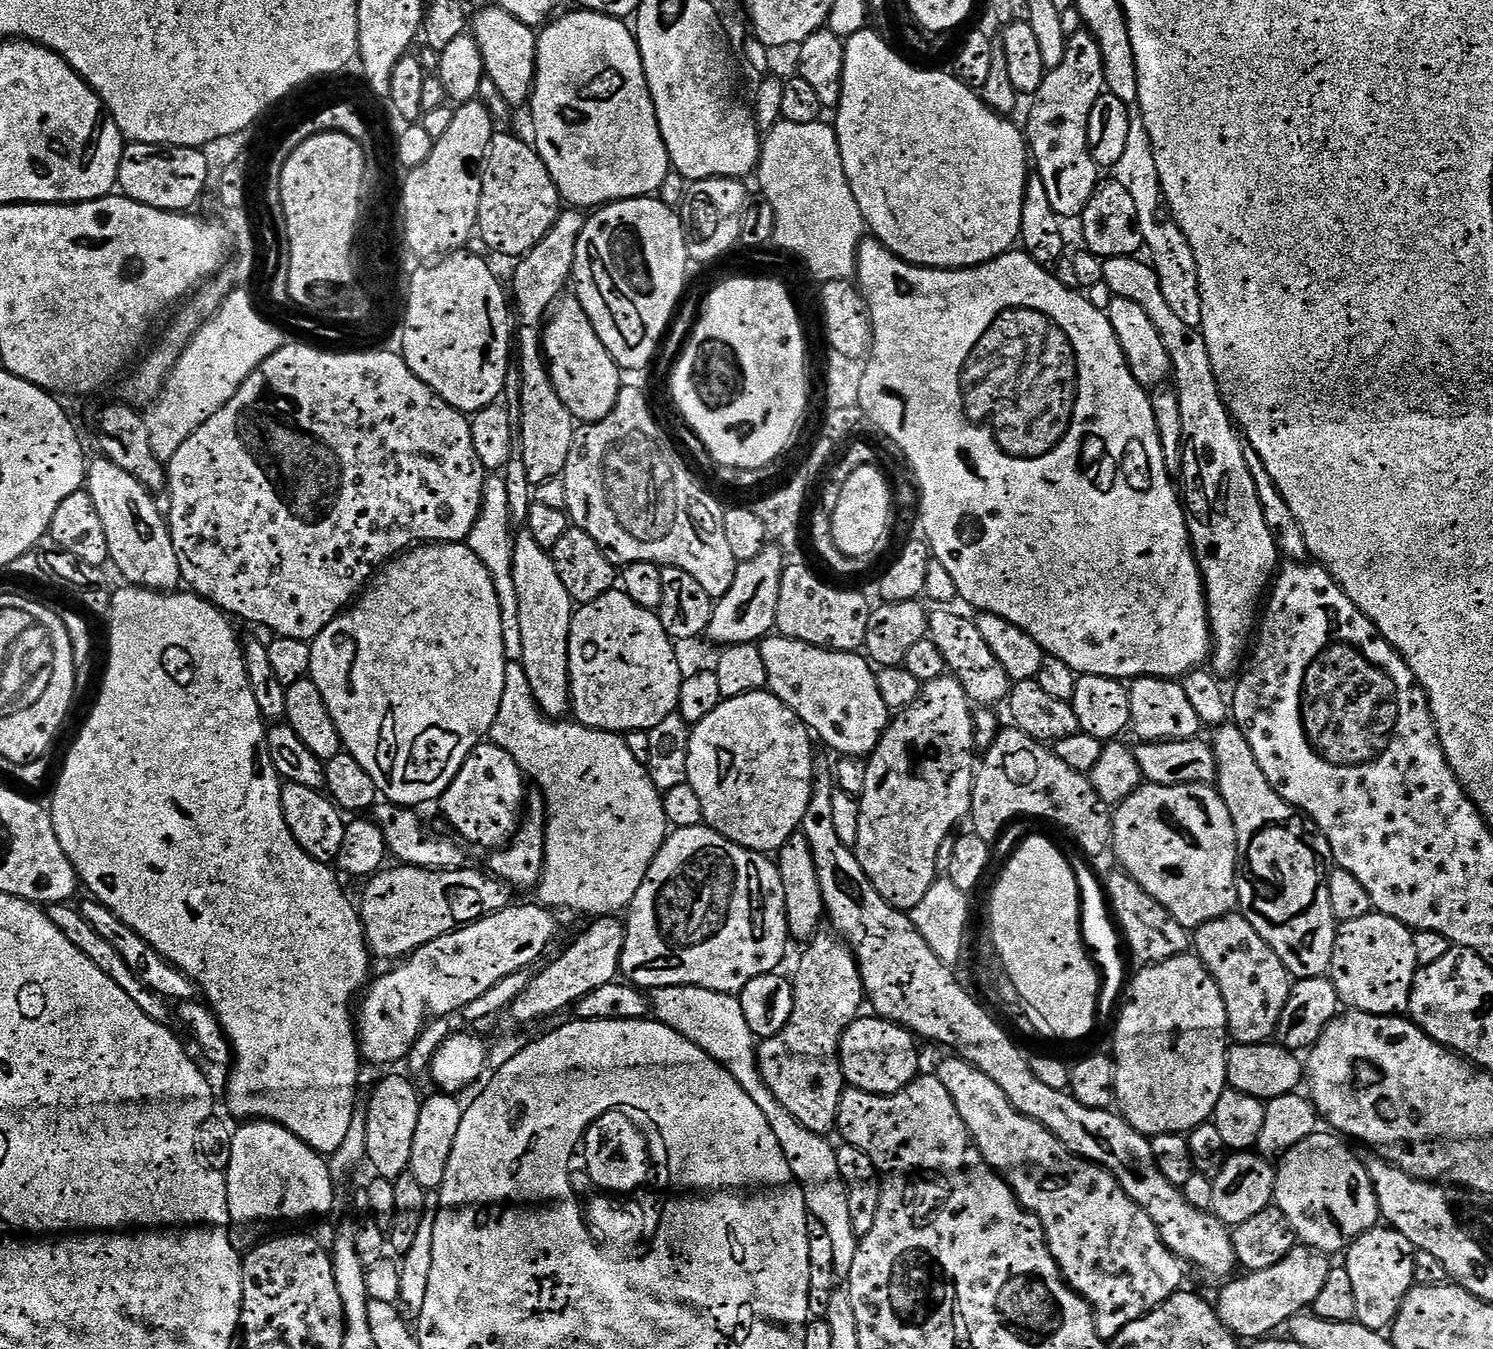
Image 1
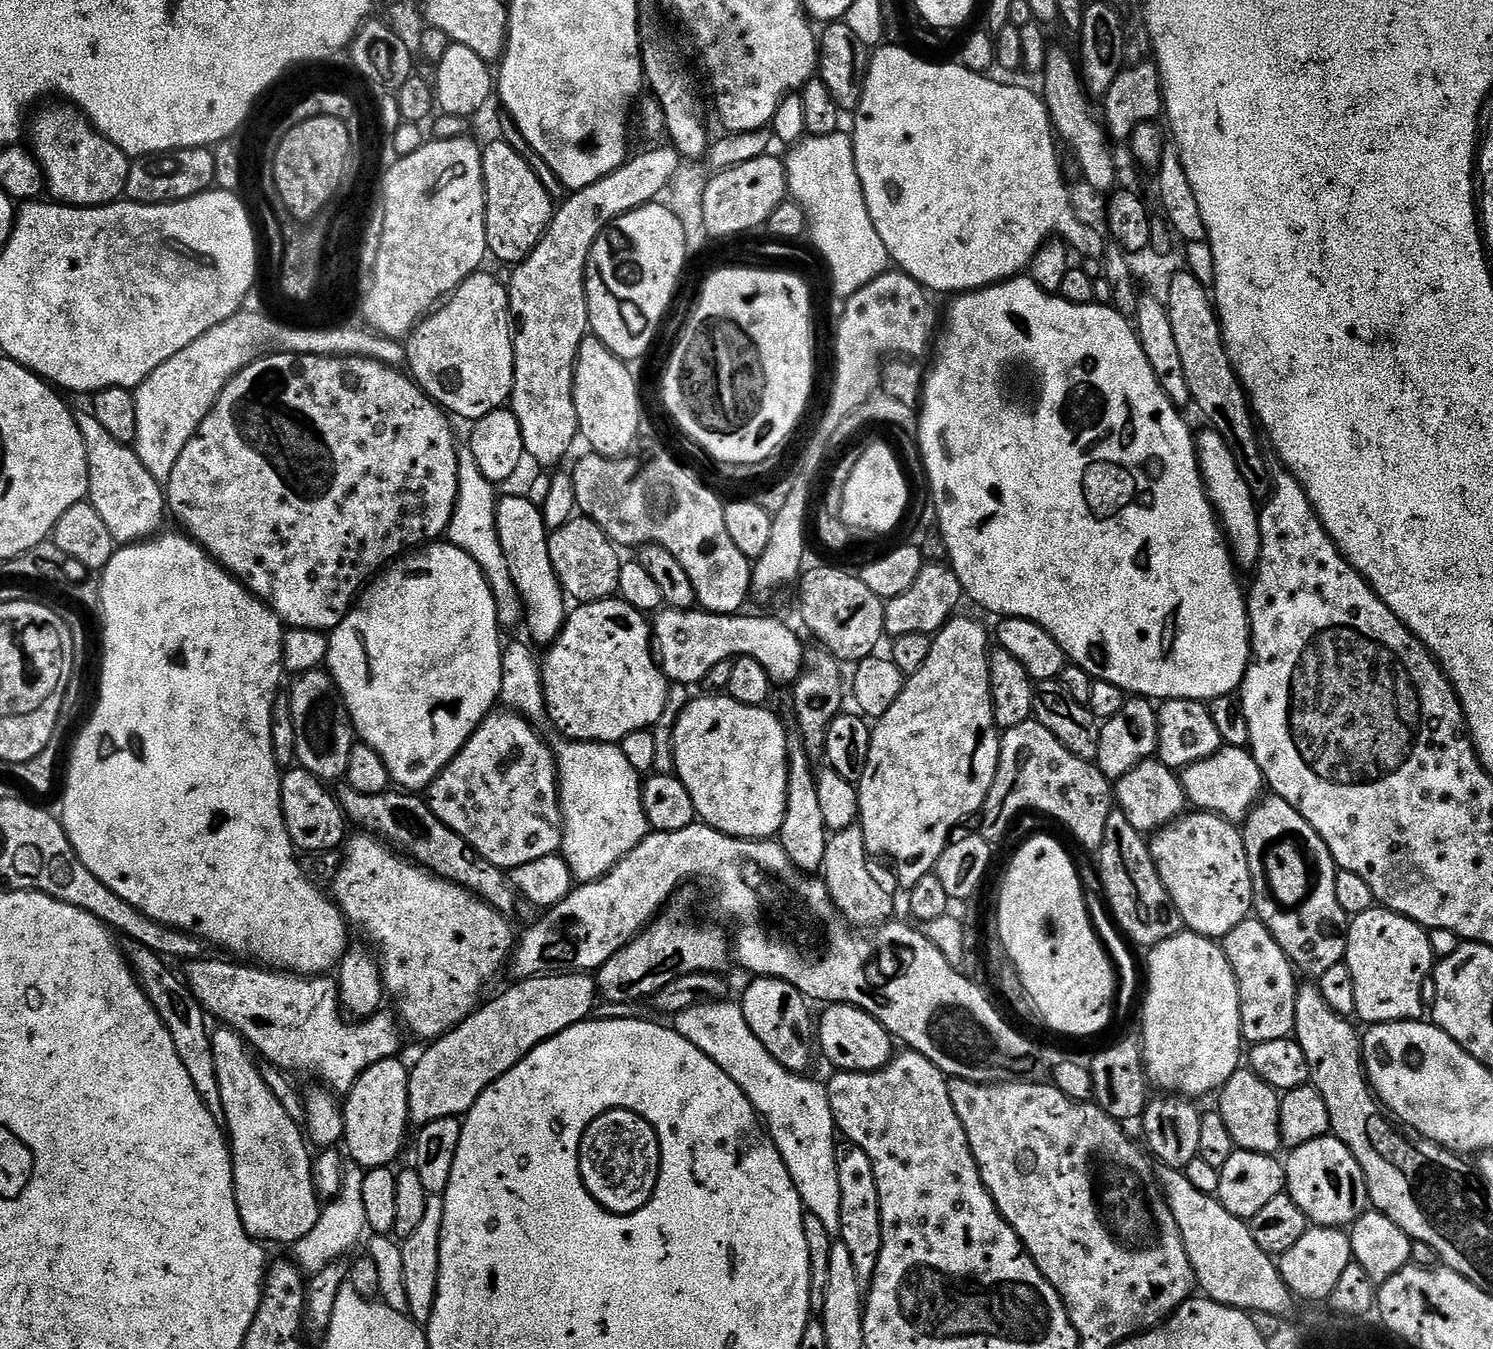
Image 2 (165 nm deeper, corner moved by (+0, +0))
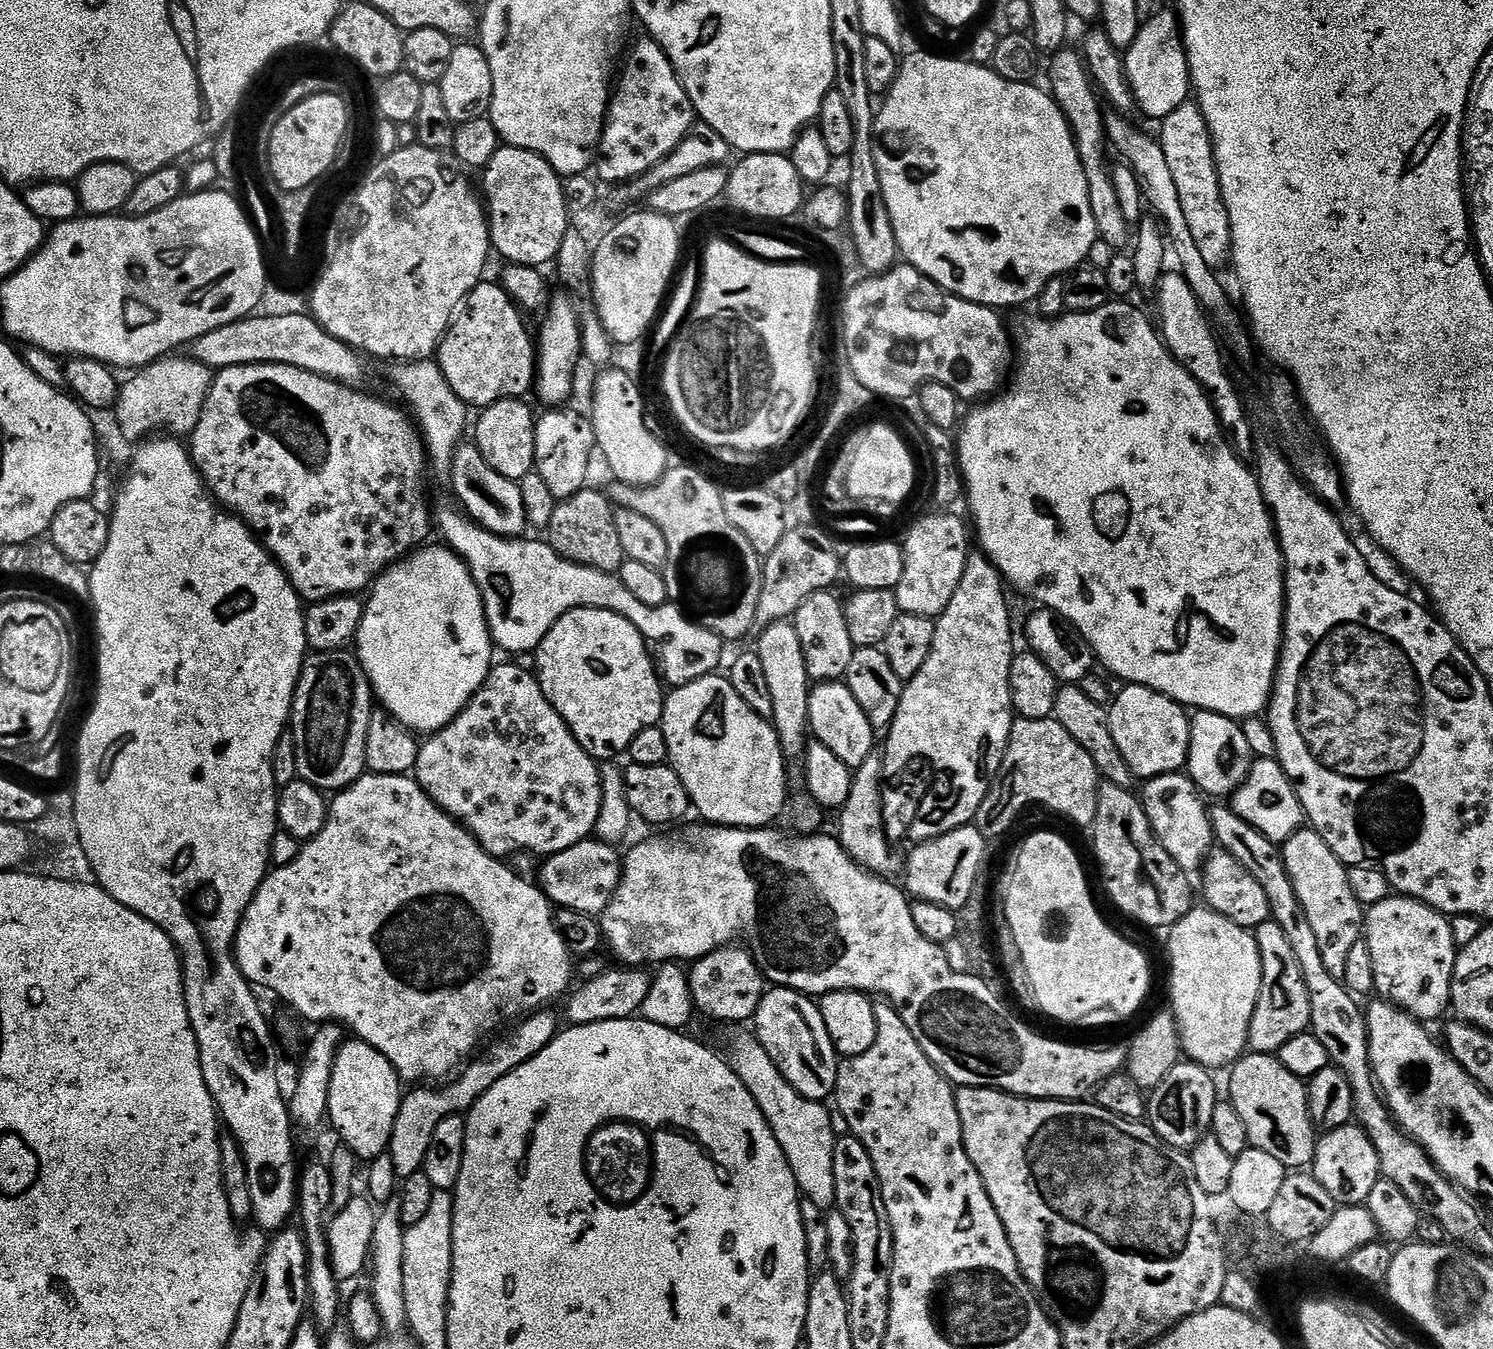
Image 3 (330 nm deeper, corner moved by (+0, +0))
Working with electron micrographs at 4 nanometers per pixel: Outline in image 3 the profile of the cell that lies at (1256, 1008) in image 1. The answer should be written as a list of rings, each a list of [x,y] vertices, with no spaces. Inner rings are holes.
[[[1269,918],[1254,929],[1254,935],[1262,958],[1262,990],[1248,1027],[1248,1048],[1256,1054],[1276,1054],[1290,1038],[1309,1031],[1312,1023],[1310,994],[1302,978],[1302,966],[1298,966],[1298,958],[1294,958],[1294,946],[1290,946],[1282,926]]]

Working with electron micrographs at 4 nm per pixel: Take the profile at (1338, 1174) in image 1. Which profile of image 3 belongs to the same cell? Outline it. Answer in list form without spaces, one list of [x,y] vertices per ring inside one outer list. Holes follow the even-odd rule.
[[[1353,1122],[1333,1132],[1323,1133],[1316,1141],[1316,1156],[1310,1165],[1311,1175],[1336,1200],[1337,1205],[1364,1204],[1370,1190],[1380,1179],[1378,1150],[1359,1124]]]

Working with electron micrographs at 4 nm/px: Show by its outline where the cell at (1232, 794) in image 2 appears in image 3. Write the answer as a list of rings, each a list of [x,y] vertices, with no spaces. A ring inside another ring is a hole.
[[[1257,759],[1253,763],[1248,777],[1244,779],[1240,788],[1230,797],[1230,807],[1238,814],[1238,818],[1246,818],[1254,830],[1266,834],[1270,842],[1283,846],[1295,832],[1305,827],[1306,817],[1304,808],[1296,793],[1296,786],[1285,774],[1280,761],[1273,759]]]

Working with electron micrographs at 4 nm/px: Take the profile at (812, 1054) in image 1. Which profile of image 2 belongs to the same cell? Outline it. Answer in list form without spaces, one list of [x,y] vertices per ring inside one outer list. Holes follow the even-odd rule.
[[[859,823],[829,835],[822,879],[828,887],[837,912],[856,930],[868,930],[864,928],[870,927],[871,924],[879,926],[891,917],[888,915],[892,912],[892,896],[876,881],[875,874],[868,869],[868,863],[870,857]]]

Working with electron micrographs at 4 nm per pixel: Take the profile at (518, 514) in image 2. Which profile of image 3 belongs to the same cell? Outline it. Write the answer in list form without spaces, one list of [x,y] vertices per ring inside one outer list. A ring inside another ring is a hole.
[[[476,443],[457,444],[450,466],[450,483],[460,499],[459,507],[495,536],[520,538],[527,533],[524,531],[529,531],[530,525],[526,518],[526,506],[522,506],[522,490],[519,483],[498,474],[498,470],[494,470],[494,466],[490,466],[490,462],[482,458]]]

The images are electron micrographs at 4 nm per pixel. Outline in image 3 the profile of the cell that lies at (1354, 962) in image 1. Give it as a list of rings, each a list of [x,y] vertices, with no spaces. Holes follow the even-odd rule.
[[[1392,894],[1388,899],[1371,905],[1365,911],[1362,939],[1369,946],[1375,991],[1389,1004],[1395,1004],[1421,1022],[1436,1020],[1444,1011],[1446,1013],[1449,1011],[1458,949],[1454,942],[1451,919],[1443,912],[1432,908],[1429,904],[1424,904],[1421,900],[1411,900],[1409,896]]]

